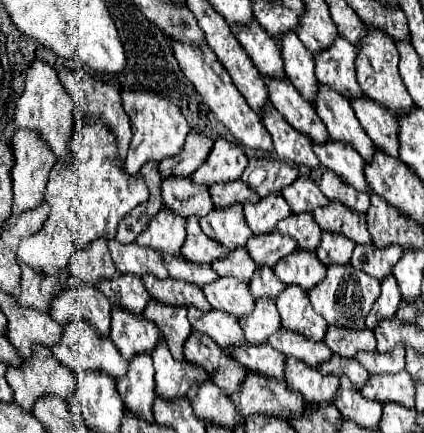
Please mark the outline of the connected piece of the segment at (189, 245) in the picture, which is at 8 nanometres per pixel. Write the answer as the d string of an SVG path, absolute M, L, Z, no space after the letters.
M189 217L187 219L187 239L183 243L181 255L187 261L193 263L213 263L219 257L227 255L227 249L223 249L223 245L219 245L219 241L207 237L201 229L199 229L199 217Z

